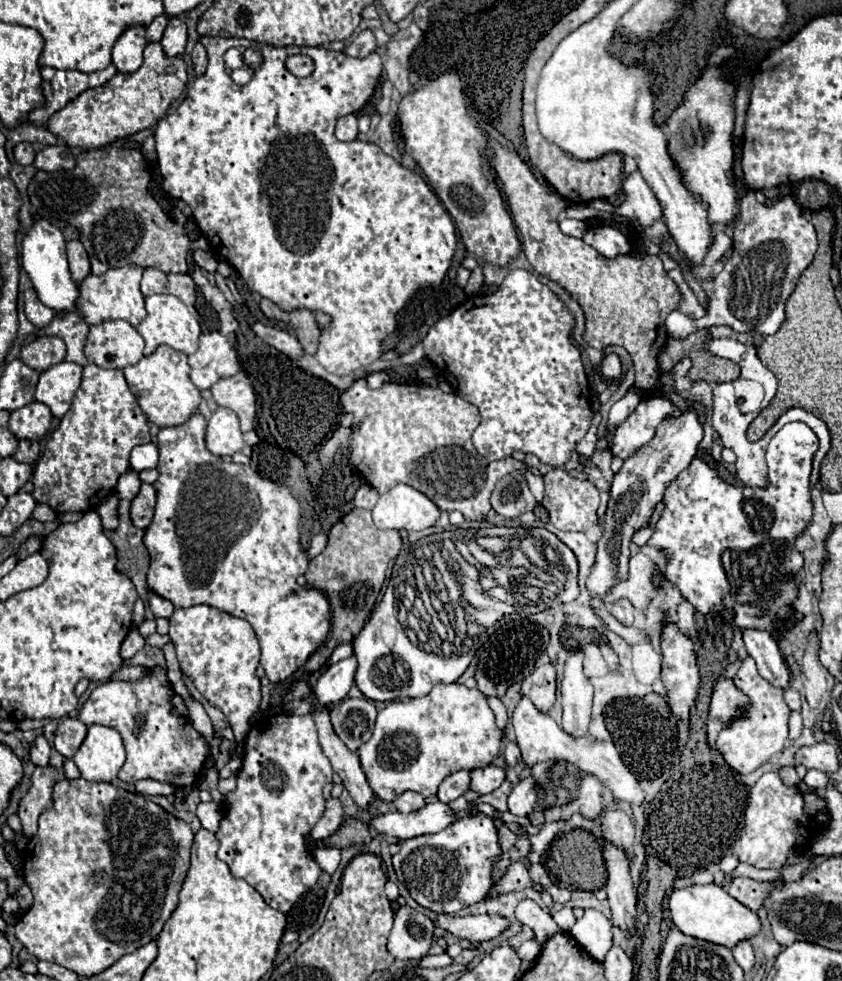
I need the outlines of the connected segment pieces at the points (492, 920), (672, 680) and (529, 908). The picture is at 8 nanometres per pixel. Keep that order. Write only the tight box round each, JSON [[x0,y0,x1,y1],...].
[[436,915,510,943],[660,621,698,719],[516,899,554,947]]

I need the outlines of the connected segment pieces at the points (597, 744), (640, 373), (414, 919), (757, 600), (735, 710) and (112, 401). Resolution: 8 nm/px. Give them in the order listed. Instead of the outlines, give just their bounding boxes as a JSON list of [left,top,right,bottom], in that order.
[[512,697,644,803],[490,139,682,389],[388,907,434,961],[648,423,818,633],[708,677,748,745],[32,363,150,513]]

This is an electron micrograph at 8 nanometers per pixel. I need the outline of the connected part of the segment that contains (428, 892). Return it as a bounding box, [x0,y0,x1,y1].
[392,813,500,913]

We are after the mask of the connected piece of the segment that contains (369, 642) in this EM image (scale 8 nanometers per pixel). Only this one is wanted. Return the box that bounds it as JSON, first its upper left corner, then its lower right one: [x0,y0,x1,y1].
[352,581,476,701]

